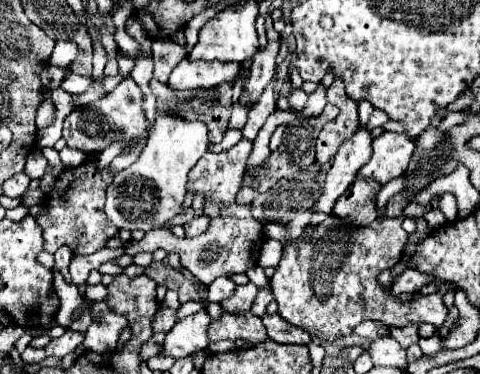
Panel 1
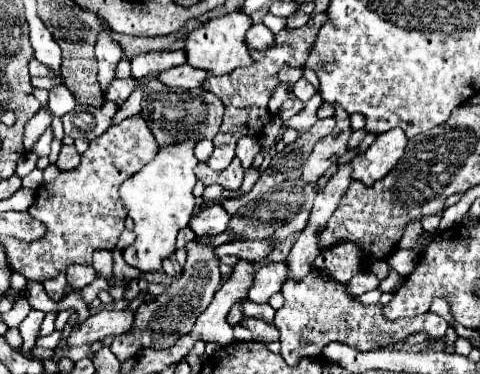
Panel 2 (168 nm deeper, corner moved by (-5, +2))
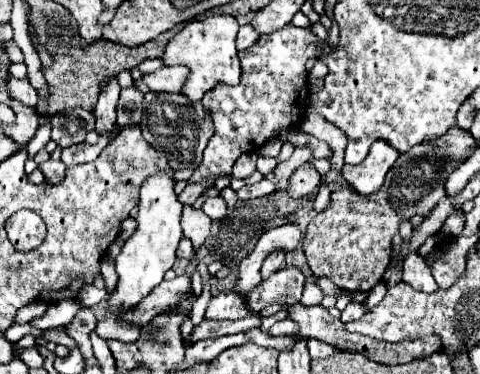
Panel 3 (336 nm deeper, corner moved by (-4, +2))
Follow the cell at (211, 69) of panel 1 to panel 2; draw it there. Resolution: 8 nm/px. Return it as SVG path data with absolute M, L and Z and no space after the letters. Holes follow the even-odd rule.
M188 63L184 65L178 65L178 67L172 67L164 73L160 73L160 81L168 87L182 87L182 89L196 89L196 87L202 87L204 79L208 79L210 75L206 71L200 71Z

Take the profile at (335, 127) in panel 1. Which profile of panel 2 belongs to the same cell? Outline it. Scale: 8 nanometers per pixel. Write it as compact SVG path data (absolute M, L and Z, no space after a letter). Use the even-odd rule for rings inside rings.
M336 107L336 127L330 135L326 135L324 139L320 139L320 143L314 145L314 151L302 165L302 179L306 183L318 181L326 173L326 169L336 165L338 159L348 151L350 135L350 115L342 107Z

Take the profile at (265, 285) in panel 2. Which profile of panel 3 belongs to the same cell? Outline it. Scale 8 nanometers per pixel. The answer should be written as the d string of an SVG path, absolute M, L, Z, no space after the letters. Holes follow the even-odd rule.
M273 251L271 255L267 255L267 259L263 261L263 267L261 267L263 279L267 279L267 277L273 275L275 271L279 271L281 263L285 261L285 255L287 255L287 251Z

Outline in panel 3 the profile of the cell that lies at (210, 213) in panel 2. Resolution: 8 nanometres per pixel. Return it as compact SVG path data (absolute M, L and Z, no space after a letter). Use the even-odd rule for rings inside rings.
M217 195L217 197L209 197L209 199L203 203L201 211L203 211L205 215L209 215L213 221L217 221L217 219L221 219L221 217L225 215L225 211L227 211L227 203L225 203L225 199L223 199L221 195Z

